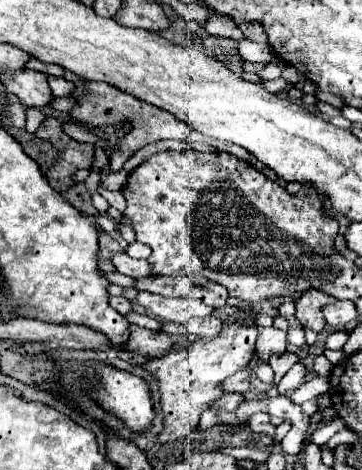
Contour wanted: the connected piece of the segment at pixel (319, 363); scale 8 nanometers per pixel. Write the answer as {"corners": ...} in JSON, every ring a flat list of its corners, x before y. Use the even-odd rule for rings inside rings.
{"corners":[[324,354,318,355,314,360,314,370,318,376,329,378,334,367]]}

